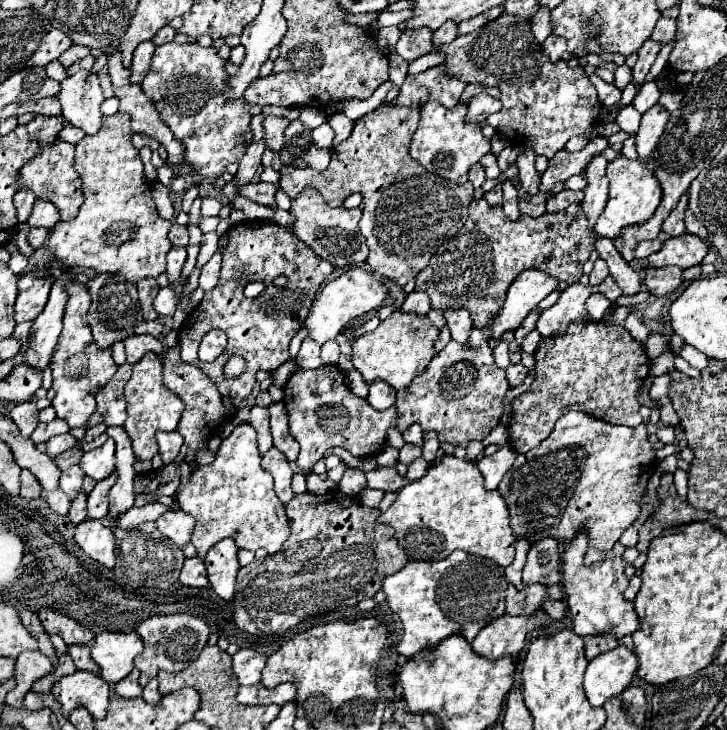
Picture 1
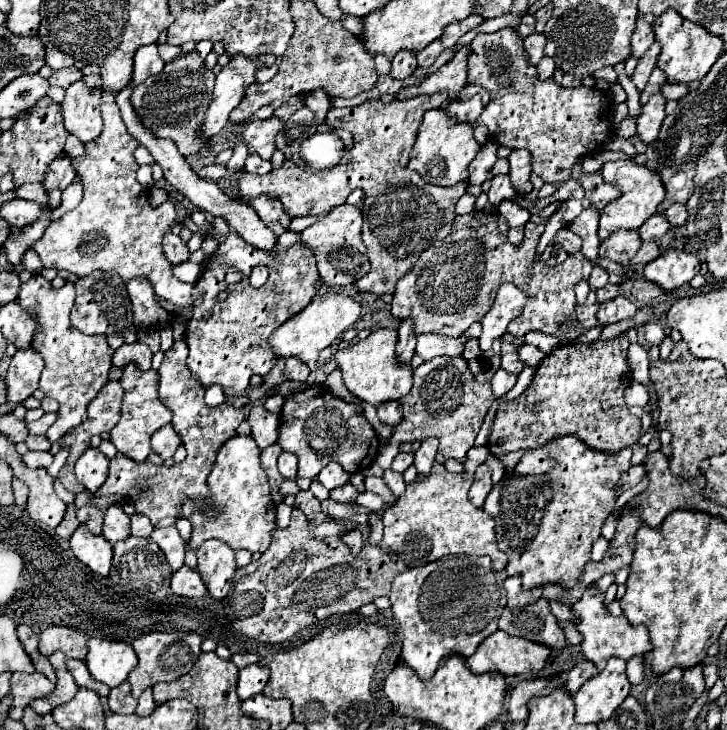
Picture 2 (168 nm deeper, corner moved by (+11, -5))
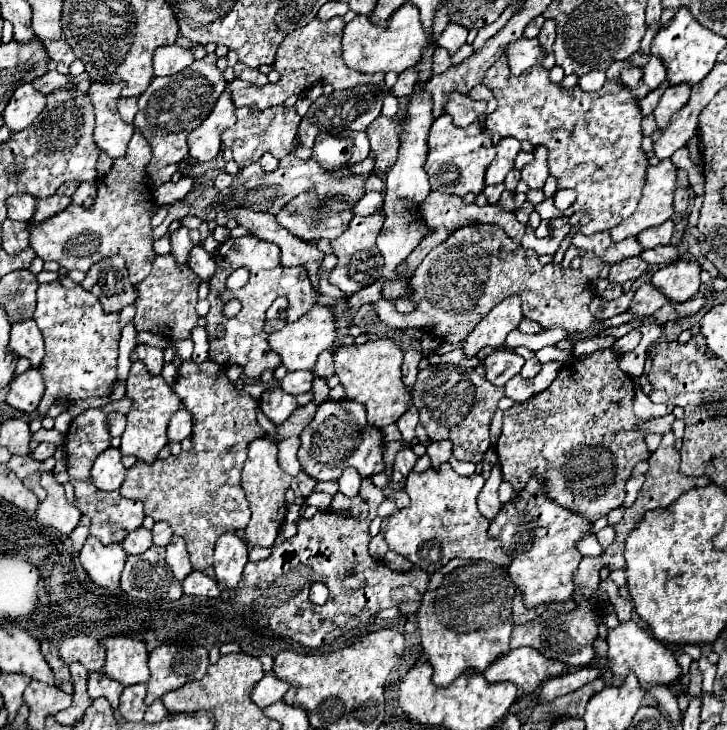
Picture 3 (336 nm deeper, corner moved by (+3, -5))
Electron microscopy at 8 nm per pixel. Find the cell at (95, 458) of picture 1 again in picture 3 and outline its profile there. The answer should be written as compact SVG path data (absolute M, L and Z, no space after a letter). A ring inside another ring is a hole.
M108 449L104 451L94 467L92 467L92 481L98 489L102 491L116 491L120 489L122 481L124 481L124 473L126 473L126 467L122 465L122 455L118 449Z

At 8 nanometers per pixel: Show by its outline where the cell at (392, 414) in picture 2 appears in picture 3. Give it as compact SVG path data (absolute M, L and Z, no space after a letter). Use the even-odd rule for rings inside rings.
M410 405L408 411L400 417L400 421L398 421L396 425L398 425L398 429L402 431L404 439L406 439L406 441L412 441L412 439L416 437L414 429L416 429L416 425L418 425L418 411L416 411L416 407Z

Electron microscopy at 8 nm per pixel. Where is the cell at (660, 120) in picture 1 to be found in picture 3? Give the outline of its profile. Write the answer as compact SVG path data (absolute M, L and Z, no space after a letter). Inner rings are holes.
M682 83L682 85L670 85L670 87L664 91L664 95L660 97L660 103L658 103L656 111L654 111L658 129L664 129L664 127L668 125L668 119L670 119L672 111L680 109L680 107L688 101L690 89L692 89L690 85Z

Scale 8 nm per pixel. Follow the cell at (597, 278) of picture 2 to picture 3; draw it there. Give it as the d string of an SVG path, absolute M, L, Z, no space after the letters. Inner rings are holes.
M632 257L632 259L624 259L616 265L612 265L610 269L610 277L608 281L610 283L626 283L626 281L636 281L644 271L646 271L648 263L640 257Z

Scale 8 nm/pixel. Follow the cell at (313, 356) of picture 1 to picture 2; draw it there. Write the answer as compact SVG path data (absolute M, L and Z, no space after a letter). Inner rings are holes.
M288 357L288 359L286 359L284 373L286 373L288 379L304 383L304 381L308 379L308 375L310 375L310 369L308 369L308 367L298 359L298 357Z

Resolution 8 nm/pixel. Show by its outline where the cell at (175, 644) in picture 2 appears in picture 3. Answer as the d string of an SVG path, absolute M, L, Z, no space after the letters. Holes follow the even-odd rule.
M174 645L158 647L150 653L150 681L146 705L152 705L164 693L174 691L194 679L200 679L208 669L208 651L202 647L184 649Z

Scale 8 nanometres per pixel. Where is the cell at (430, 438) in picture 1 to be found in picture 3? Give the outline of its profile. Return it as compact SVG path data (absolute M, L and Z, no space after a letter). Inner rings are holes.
M430 441L426 453L432 459L432 467L438 469L442 463L446 463L452 457L452 441Z

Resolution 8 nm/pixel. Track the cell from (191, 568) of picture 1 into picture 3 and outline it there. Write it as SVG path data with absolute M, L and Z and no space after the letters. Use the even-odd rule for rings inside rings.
M192 571L184 581L182 581L184 593L186 595L202 595L202 597L218 597L220 589L214 579L200 571Z

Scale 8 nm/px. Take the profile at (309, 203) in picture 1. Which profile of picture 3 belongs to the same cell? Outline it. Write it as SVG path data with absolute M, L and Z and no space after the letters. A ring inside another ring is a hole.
M374 213L368 217L360 217L356 215L348 227L348 231L344 231L344 235L340 235L338 239L332 241L332 249L338 257L338 265L332 269L330 275L330 283L340 287L346 295L354 295L356 291L376 283L380 279L380 271L384 265L384 259L376 247L376 237L382 229L384 223L384 215L382 213Z

